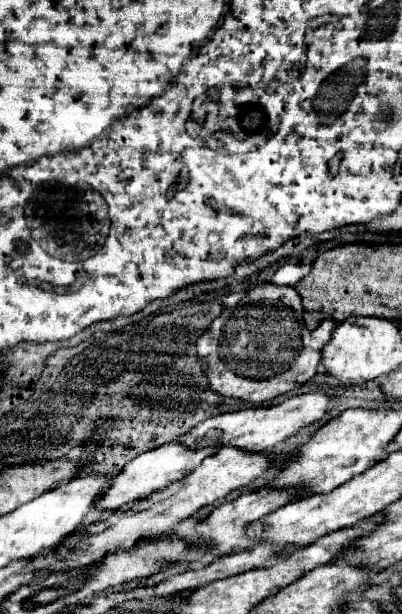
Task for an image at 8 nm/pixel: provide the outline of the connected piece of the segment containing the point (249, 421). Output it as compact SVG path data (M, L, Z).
M317 389L317 391L303 393L303 395L293 395L293 397L281 401L277 405L271 405L271 407L251 407L251 409L233 411L233 413L221 413L213 419L201 421L187 435L179 437L179 441L185 443L187 447L203 447L203 445L209 445L207 441L203 441L203 435L209 429L219 429L219 431L223 431L221 445L233 445L233 447L245 449L245 451L269 451L277 443L281 443L281 441L289 439L291 435L295 435L305 425L311 425L311 423L323 419L325 413L329 411L331 399L333 397L327 395L323 389Z

